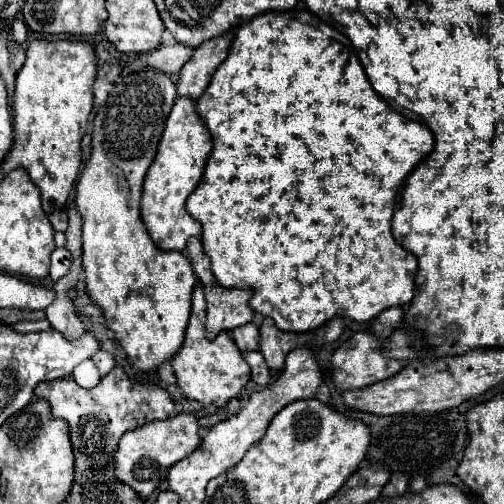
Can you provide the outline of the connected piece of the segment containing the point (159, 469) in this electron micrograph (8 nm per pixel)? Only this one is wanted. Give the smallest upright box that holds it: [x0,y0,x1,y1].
[114,414,198,498]

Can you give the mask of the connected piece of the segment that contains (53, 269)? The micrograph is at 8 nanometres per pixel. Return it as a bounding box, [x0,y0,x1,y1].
[50,248,72,282]

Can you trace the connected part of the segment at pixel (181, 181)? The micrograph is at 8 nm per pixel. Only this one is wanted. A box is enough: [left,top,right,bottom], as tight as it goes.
[140,98,212,252]

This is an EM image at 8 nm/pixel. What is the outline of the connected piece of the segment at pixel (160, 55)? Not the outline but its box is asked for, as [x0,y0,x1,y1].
[126,44,194,76]

